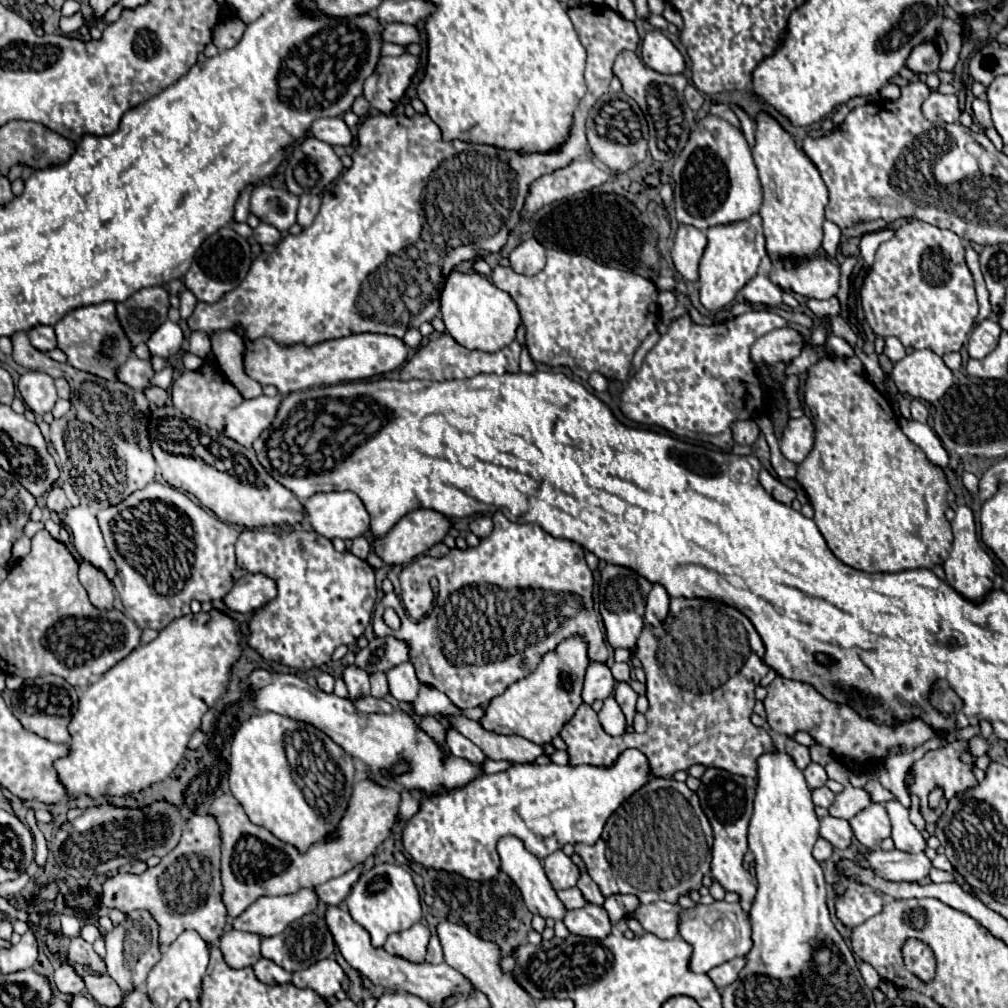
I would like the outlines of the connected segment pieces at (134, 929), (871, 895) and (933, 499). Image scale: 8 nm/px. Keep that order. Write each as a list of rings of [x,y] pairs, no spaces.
[[[137,910],[133,914],[127,914],[127,918],[105,936],[105,944],[107,944],[107,956],[105,956],[107,974],[117,982],[117,986],[121,988],[123,998],[145,984],[147,972],[161,958],[157,934],[159,934],[159,926],[151,918],[151,914],[145,912],[145,910]]]
[[[849,886],[835,898],[835,916],[847,928],[863,924],[867,918],[883,910],[883,898],[869,886]]]
[[[827,356],[823,360],[819,360],[813,368],[809,368],[809,378],[803,386],[803,392],[805,392],[805,404],[813,412],[815,446],[809,452],[809,456],[799,464],[797,482],[805,488],[805,492],[809,496],[809,504],[813,508],[813,520],[819,526],[823,538],[827,540],[827,546],[843,564],[857,568],[857,570],[863,570],[863,572],[901,572],[901,570],[911,570],[911,568],[935,568],[937,564],[943,564],[943,560],[947,560],[951,544],[953,544],[951,524],[945,518],[945,510],[949,508],[949,504],[947,504],[947,492],[949,492],[947,476],[939,466],[935,466],[927,460],[927,456],[923,454],[923,450],[917,444],[913,444],[903,434],[887,397],[877,392],[877,389],[865,380],[865,376],[861,376],[861,372],[863,372],[863,364],[857,356],[853,356],[853,358]]]

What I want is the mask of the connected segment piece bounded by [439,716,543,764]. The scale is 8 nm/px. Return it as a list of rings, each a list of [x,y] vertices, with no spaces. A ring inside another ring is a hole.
[[[439,716],[439,722],[455,728],[473,744],[477,744],[489,760],[511,760],[525,764],[543,754],[543,746],[523,740],[523,736],[499,736],[495,732],[487,732],[479,722],[473,722],[465,716]]]

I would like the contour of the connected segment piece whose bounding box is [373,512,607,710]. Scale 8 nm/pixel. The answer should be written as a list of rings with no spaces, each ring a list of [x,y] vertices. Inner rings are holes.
[[[501,512],[493,514],[493,534],[477,548],[459,550],[453,548],[447,556],[431,558],[431,556],[419,556],[411,564],[403,568],[401,574],[409,572],[435,572],[435,578],[439,580],[439,594],[435,598],[433,610],[423,616],[421,620],[413,620],[398,596],[383,596],[383,600],[377,604],[373,614],[373,630],[377,636],[395,636],[401,640],[407,640],[411,646],[411,664],[417,670],[417,676],[423,684],[433,686],[449,696],[449,700],[461,708],[473,708],[473,706],[485,706],[495,696],[503,694],[505,688],[527,674],[531,674],[537,664],[541,662],[543,654],[553,650],[563,638],[569,638],[573,634],[583,634],[589,642],[589,658],[591,662],[605,662],[607,660],[607,648],[603,642],[603,634],[599,630],[599,622],[595,618],[593,608],[593,572],[589,570],[585,562],[585,550],[583,546],[571,542],[553,538],[537,524],[515,524],[509,522]],[[527,590],[541,590],[541,600],[527,600]],[[385,608],[393,608],[397,616],[401,618],[401,628],[391,630],[383,622]]]

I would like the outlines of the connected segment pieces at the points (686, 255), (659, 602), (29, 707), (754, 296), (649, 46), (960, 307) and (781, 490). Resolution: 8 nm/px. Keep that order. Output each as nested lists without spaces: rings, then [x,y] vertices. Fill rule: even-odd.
[[[679,226],[675,234],[675,246],[671,250],[671,258],[675,264],[675,270],[689,282],[697,280],[697,266],[703,256],[703,250],[707,246],[707,238],[701,230],[693,226]]]
[[[655,584],[649,598],[647,598],[647,612],[645,612],[645,622],[649,626],[659,626],[667,618],[669,612],[669,594],[665,592],[663,586]]]
[[[41,676],[35,680],[25,680],[19,690],[11,696],[11,712],[23,724],[27,732],[33,732],[49,742],[69,742],[67,724],[77,712],[77,694],[71,684],[59,676]]]
[[[757,274],[753,280],[747,282],[747,286],[741,290],[741,296],[751,304],[763,304],[769,308],[781,306],[781,288],[777,288],[767,276]]]
[[[651,30],[645,34],[641,44],[641,58],[649,68],[661,74],[685,72],[683,54],[673,46],[673,42],[661,30]]]
[[[921,220],[903,224],[895,230],[895,238],[879,246],[875,264],[861,288],[861,304],[877,336],[895,336],[905,348],[927,348],[939,356],[959,352],[979,314],[961,238]]]
[[[777,482],[775,486],[771,484],[769,488],[773,488],[773,490],[769,490],[769,494],[773,494],[773,496],[775,496],[775,498],[777,498],[779,502],[783,502],[783,504],[791,504],[791,500],[795,498],[795,492],[793,492],[791,488],[787,488],[787,486],[783,486],[783,484],[779,486],[779,482]]]

